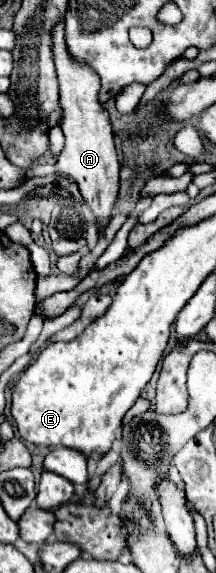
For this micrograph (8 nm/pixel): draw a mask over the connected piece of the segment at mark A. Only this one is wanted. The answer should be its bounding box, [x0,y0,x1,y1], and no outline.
[52,21,120,231]

